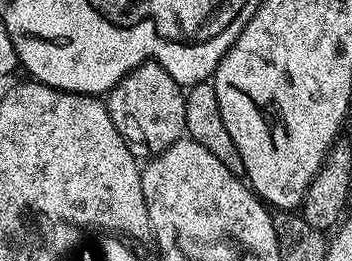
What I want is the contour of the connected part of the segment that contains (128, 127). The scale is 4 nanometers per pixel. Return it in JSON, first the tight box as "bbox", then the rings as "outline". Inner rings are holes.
{"bbox":[105,59,187,159],"outline":[[[154,59],[145,61],[131,72],[126,73],[112,87],[110,93],[106,94],[105,104],[113,119],[113,127],[117,127],[119,134],[126,139],[127,146],[131,148],[131,154],[137,159],[157,157],[171,144],[184,140],[187,132],[184,86],[178,85],[173,75],[169,75],[169,71],[165,71],[165,67],[161,67]]]}

